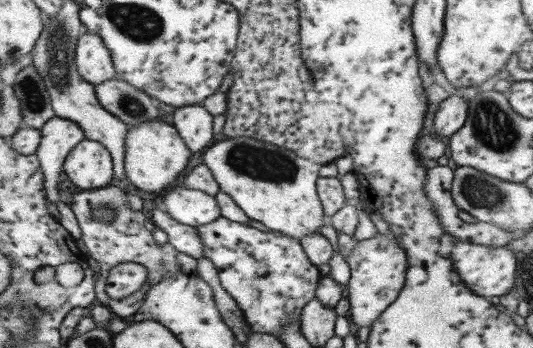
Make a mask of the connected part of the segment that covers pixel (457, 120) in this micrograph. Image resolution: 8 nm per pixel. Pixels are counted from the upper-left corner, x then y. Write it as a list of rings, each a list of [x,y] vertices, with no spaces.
[[[451,96],[443,100],[435,113],[434,134],[440,138],[450,138],[460,132],[469,116],[469,104],[469,100],[459,96]]]

